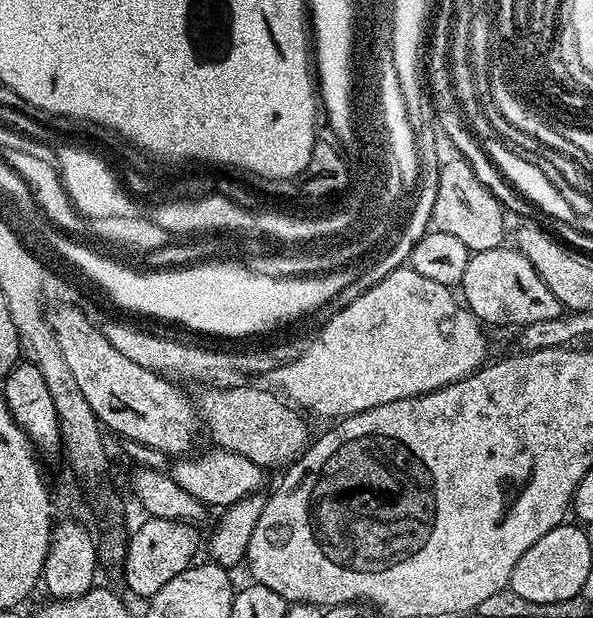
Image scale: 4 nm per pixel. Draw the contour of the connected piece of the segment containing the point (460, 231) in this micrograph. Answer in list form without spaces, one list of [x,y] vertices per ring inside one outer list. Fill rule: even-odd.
[[[437,129],[436,139],[438,140],[438,196],[434,200],[434,212],[432,213],[432,226],[435,229],[455,236],[466,244],[469,252],[478,250],[493,250],[499,246],[505,245],[504,239],[504,217],[506,211],[500,205],[499,200],[491,194],[474,176],[474,168],[454,148],[454,140],[446,136],[446,132]]]

